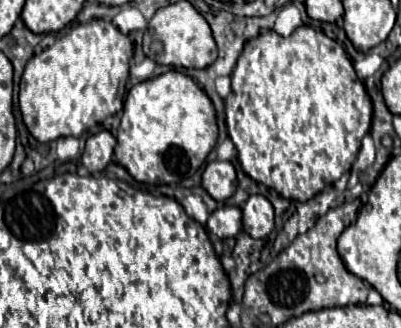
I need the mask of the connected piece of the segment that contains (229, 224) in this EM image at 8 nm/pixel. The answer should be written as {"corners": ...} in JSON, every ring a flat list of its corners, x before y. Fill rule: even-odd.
{"corners":[[224,205,220,209,216,209,208,223,206,229,210,233,214,233,218,239,228,239,228,237,236,237,242,229,242,211,240,207,234,205]]}

